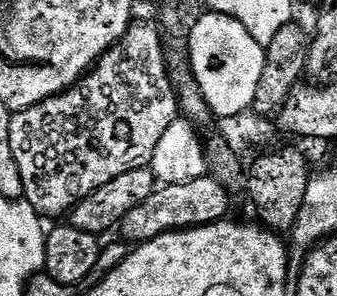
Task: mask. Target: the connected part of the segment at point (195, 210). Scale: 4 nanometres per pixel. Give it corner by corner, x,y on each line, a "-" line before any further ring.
212,175
195,178
184,183
167,184
152,193
150,199
144,200
138,207
128,211
118,226
119,233
132,241
143,243
151,241
159,234
178,229
193,228
198,225
209,225
229,216
228,208
232,197
228,194
229,186

